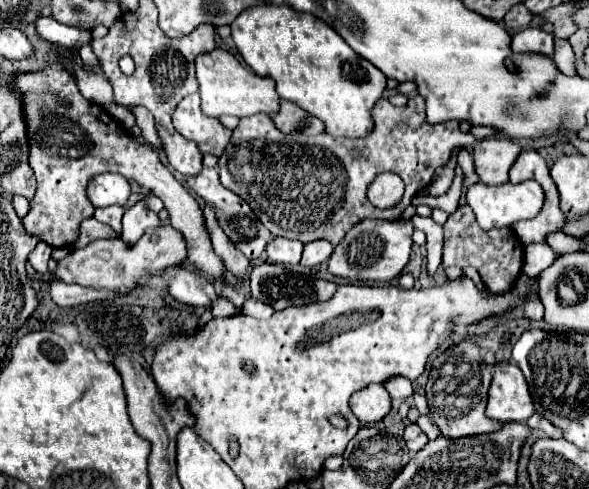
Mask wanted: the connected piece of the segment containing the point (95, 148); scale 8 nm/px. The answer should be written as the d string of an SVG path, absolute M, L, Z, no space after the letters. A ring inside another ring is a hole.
M50 65L44 71L22 73L16 79L16 85L24 95L28 133L32 137L30 165L38 179L38 191L30 201L28 215L22 219L30 237L48 243L50 247L70 247L78 237L80 221L94 215L94 205L86 195L88 183L92 177L112 171L158 195L170 213L170 225L184 233L188 241L188 259L194 269L224 281L224 261L214 253L198 201L176 181L168 167L160 163L158 153L152 147L138 143L106 109L84 99L74 77L58 65ZM56 97L68 97L72 107L56 105Z

